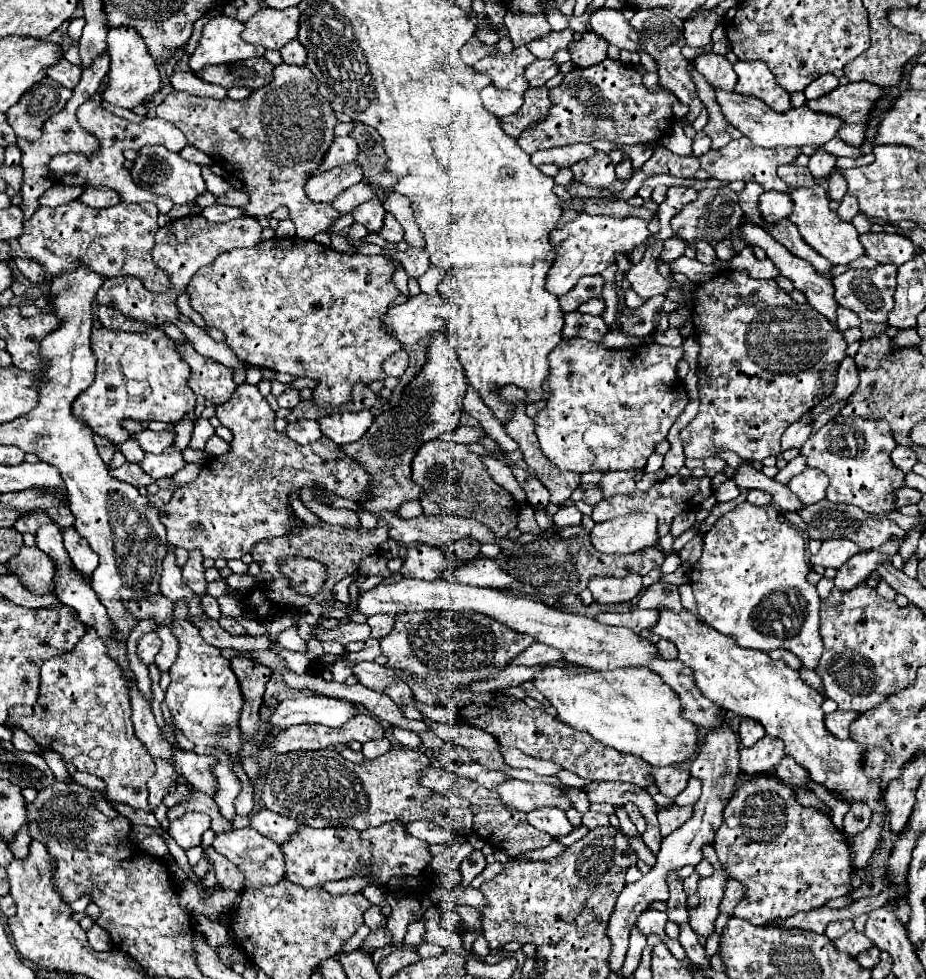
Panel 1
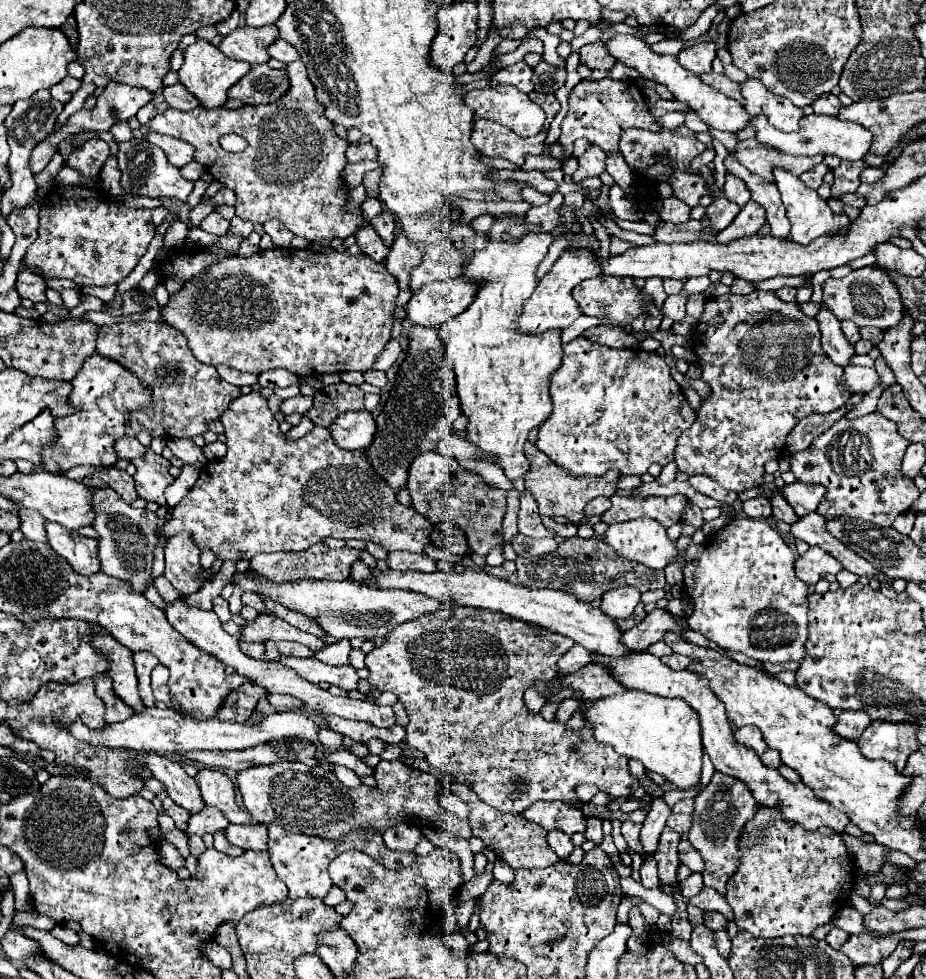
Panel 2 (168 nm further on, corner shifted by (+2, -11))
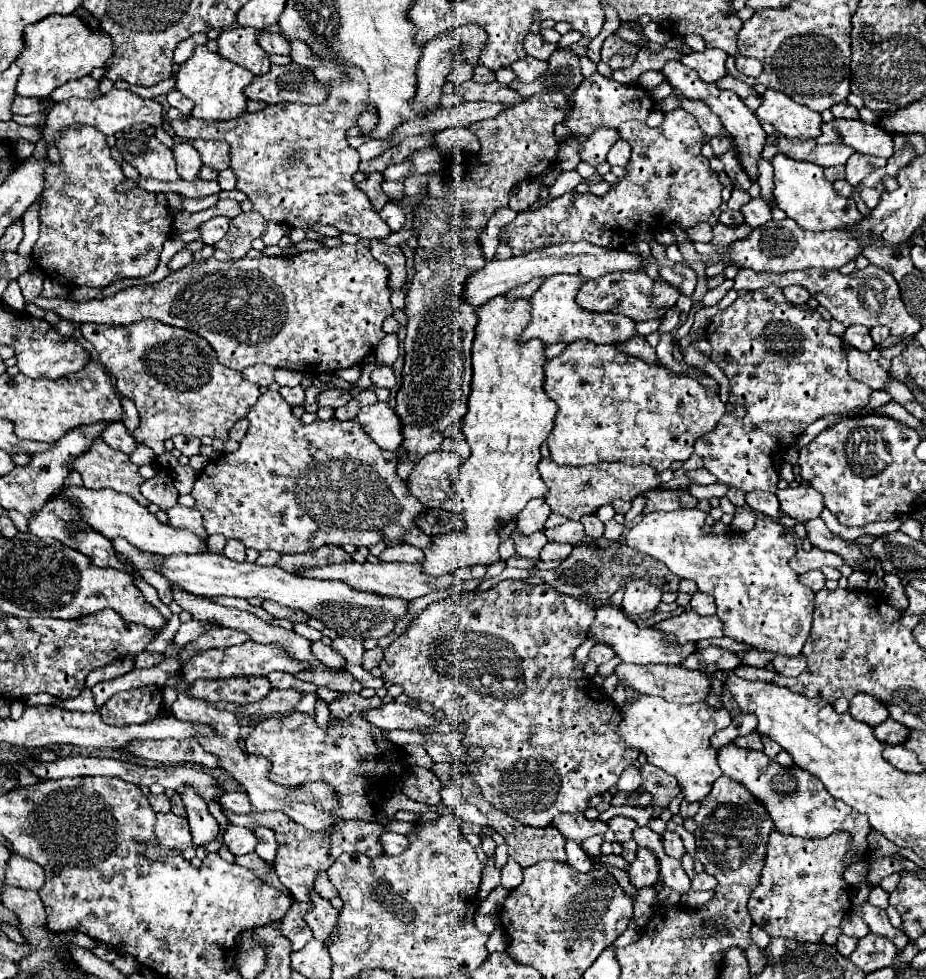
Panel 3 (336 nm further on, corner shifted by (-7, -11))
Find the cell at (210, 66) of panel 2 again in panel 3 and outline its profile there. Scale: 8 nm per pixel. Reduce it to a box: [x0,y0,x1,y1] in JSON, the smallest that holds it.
[176,46,252,120]

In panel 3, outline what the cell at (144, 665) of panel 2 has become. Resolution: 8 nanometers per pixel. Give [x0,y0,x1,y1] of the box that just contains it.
[134,652,164,668]

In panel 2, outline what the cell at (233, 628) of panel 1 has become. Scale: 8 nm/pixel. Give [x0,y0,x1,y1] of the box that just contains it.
[241,642,265,660]

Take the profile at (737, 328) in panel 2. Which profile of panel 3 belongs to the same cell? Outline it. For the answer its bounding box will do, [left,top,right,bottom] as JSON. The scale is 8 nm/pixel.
[694,286,872,492]

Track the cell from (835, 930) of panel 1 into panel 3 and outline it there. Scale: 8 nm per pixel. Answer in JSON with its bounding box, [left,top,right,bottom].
[836,934,858,956]

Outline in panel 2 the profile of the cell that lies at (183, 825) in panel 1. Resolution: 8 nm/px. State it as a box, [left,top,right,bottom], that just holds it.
[185,806,229,836]

